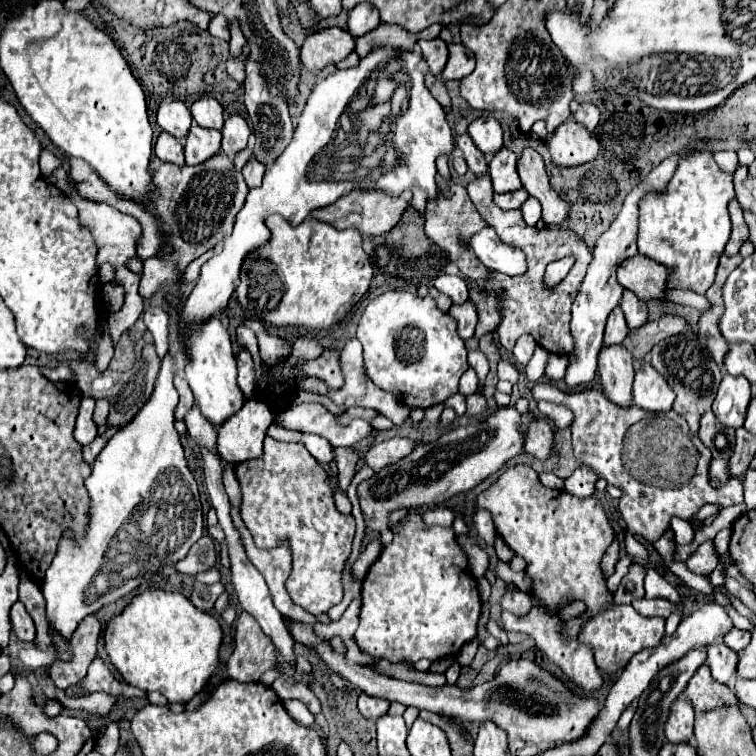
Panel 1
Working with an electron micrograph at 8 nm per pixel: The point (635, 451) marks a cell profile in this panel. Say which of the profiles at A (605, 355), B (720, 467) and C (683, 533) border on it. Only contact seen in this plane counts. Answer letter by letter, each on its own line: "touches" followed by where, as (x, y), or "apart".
A: touches (614, 402)
B: touches (715, 479)
C: touches (676, 517)

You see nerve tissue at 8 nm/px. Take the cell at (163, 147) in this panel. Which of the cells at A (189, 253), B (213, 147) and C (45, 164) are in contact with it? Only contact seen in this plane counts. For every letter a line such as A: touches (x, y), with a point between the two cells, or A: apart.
A: touches (173, 163)
B: touches (183, 153)
C: apart

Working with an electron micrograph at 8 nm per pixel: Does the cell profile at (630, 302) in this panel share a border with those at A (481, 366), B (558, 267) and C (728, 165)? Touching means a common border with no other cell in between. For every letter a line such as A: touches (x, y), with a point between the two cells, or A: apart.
A: apart
B: apart
C: apart

